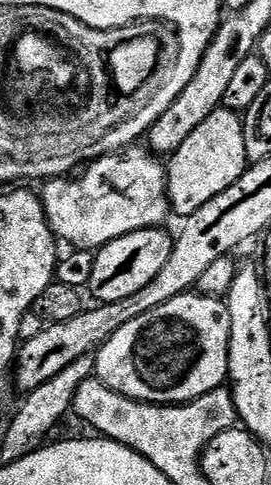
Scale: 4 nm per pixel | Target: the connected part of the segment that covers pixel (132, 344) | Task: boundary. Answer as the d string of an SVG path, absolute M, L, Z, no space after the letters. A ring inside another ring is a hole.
M186 292L167 300L167 304L159 304L159 308L151 308L143 316L131 320L131 324L123 324L119 332L111 335L107 341L99 347L95 354L95 374L107 388L121 394L124 398L133 398L136 402L152 402L162 404L184 404L194 402L207 392L222 389L226 385L229 376L229 307L221 298L209 298L200 292Z

